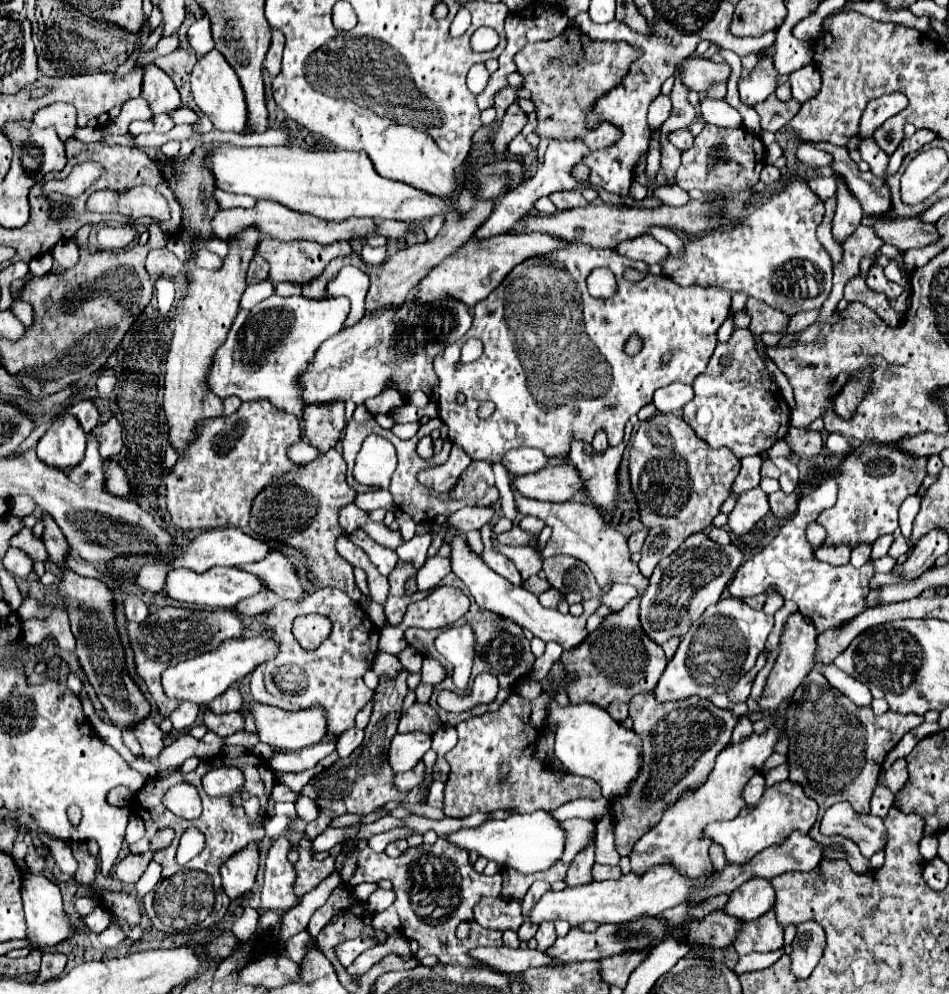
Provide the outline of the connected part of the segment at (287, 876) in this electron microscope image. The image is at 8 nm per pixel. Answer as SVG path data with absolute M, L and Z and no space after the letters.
M287 834L277 838L267 854L265 862L265 878L261 890L261 908L265 910L281 910L289 912L299 904L295 894L297 872L293 864L287 860L291 850Z

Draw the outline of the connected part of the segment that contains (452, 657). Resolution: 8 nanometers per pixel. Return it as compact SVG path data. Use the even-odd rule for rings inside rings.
M469 626L447 628L435 638L435 648L453 666L451 678L459 690L467 688L473 666L473 630Z

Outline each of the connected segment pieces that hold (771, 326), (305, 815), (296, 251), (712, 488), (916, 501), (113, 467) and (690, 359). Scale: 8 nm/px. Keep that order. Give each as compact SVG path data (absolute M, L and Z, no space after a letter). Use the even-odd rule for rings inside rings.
M755 298L747 300L745 308L751 314L751 324L749 324L751 332L755 332L755 334L763 334L763 332L785 334L791 316L787 316L779 310L771 310L771 306L767 306L765 302L759 302Z
M303 794L297 796L295 806L297 806L299 818L303 818L305 822L311 822L311 820L315 820L315 818L321 814L321 806L319 806L315 800L311 800L311 798L303 796Z
M263 238L257 246L257 254L261 254L271 270L269 270L269 278L275 282L293 282L293 284L307 284L311 280L315 280L317 276L323 274L323 270L327 268L327 264L339 256L339 254L349 254L351 252L351 244L347 240L339 240L333 244L317 244L311 240L291 240L291 242L279 242L273 238Z
M655 414L653 418L641 422L639 430L633 436L631 450L629 450L629 476L631 476L631 492L637 500L639 506L639 518L641 524L649 530L643 550L641 550L641 560L639 560L639 570L647 578L653 574L653 568L673 554L681 542L695 534L703 532L705 528L713 526L713 518L721 512L721 504L729 498L731 486L739 474L739 458L729 450L729 448L711 448L705 444L693 428L685 424L683 418L675 414Z
M915 492L911 494L903 506L901 506L901 522L899 522L899 528L901 528L901 534L905 536L909 548L913 548L913 542L911 542L911 532L913 532L913 522L915 522L915 514L919 512L919 504L921 504L921 496Z
M115 458L103 460L103 468L105 468L103 488L105 488L107 494L119 496L119 498L129 498L129 496L133 496L131 484L129 484L127 474L125 474L125 468L123 468Z
M573 244L569 246L567 250L559 250L559 252L553 252L553 254L545 254L541 258L529 258L529 262L523 262L521 266L515 266L515 270L511 274L507 274L505 282L495 288L485 300L481 300L479 304L475 304L473 308L473 326L469 328L469 332L461 338L461 342L455 342L453 346L447 346L443 354L439 354L435 358L435 372L439 376L439 394L441 394L441 400L439 400L439 418L449 426L449 436L451 436L451 442L453 444L459 444L471 458L479 458L479 460L487 460L491 464L501 464L503 456L513 450L513 448L539 448L543 450L549 458L555 458L555 456L567 456L567 450L569 450L569 442L571 438L581 438L581 440L587 440L591 442L593 440L593 434L596 434L599 428L607 430L607 434L611 436L617 436L621 434L623 436L623 428L627 424L627 420L631 416L636 415L641 406L649 404L651 398L653 398L653 392L661 386L667 386L671 382L683 382L683 384L693 384L693 380L705 372L707 368L707 362L717 346L717 330L719 326L725 322L727 314L729 314L729 306L731 306L731 294L729 290L725 288L719 288L719 286L709 286L709 288L703 288L703 286L679 286L675 284L671 278L665 278L665 276L655 276L649 272L649 264L641 262L641 260L631 260L631 258L625 258L623 254L611 250L611 248L593 248L593 246L585 246L585 244ZM601 266L607 266L611 268L611 272L615 274L615 280L617 280L617 292L613 294L613 298L593 298L587 290L587 276L591 274L593 268L601 268ZM625 268L637 268L641 272L645 272L645 278L639 282L639 284L627 284L623 280L623 270ZM631 336L639 336L643 340L643 348L639 354L635 356L629 356L625 352L625 344ZM469 338L479 338L483 342L483 354L481 358L477 358L475 362L471 364L463 364L459 366L459 356L461 356L461 346L469 340ZM663 354L673 354L673 360L669 362L669 366L663 366L661 364L661 356ZM457 392L463 392L467 396L467 402L465 404L457 404L455 402L455 394ZM481 402L495 402L495 412L491 418L479 418L477 416L477 408L481 406ZM567 412L569 412L569 418L571 418L571 412L573 412L573 418L575 418L575 424L567 428Z

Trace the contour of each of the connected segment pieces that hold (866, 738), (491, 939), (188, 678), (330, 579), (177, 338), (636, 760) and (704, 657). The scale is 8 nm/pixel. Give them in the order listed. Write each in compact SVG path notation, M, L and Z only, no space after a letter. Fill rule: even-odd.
M813 668L809 678L805 678L789 700L789 780L805 786L805 792L817 800L819 810L827 810L827 800L839 794L841 800L849 800L857 812L869 812L869 800L887 752L903 734L921 722L923 718L915 714L897 714L889 710L883 716L875 716L869 706L859 708L835 690L819 668Z
M439 838L433 846L421 844L417 848L407 848L399 858L389 858L387 854L377 854L371 848L353 852L353 858L345 862L341 870L343 884L357 886L361 882L377 882L387 878L393 882L393 892L397 894L393 906L401 916L401 932L409 938L411 952L415 958L425 958L435 954L441 964L453 966L475 966L489 968L487 964L471 958L471 950L477 946L501 946L501 930L489 930L473 922L473 908L483 896L501 896L503 876L481 876L469 866L467 850L453 846L449 840ZM461 920L473 922L473 932L467 940L455 936L455 928Z
M261 632L261 634L249 636L249 638L231 638L205 654L179 662L177 666L171 666L161 676L161 682L163 682L165 694L169 698L177 698L181 702L189 700L189 702L197 702L197 704L207 704L213 698L217 698L219 694L223 694L227 688L235 686L247 674L251 674L259 664L275 658L277 652L279 652L279 642L273 638L271 632Z
M331 448L329 452L321 454L317 460L309 462L297 474L279 478L273 490L259 494L259 498L255 498L253 502L249 528L257 534L263 534L265 538L279 540L285 542L287 546L301 550L309 558L311 574L319 588L325 586L339 588L345 594L349 594L355 602L359 602L361 590L355 584L353 566L345 558L341 558L335 550L335 540L337 536L343 534L337 522L337 510L345 504L351 504L355 494L357 492L345 480L343 456L335 448Z
M237 238L225 240L229 254L225 256L221 268L207 270L199 268L195 254L185 258L185 280L183 294L175 306L175 332L171 338L171 348L167 356L167 374L165 374L165 416L169 438L177 454L181 454L189 440L195 438L195 422L203 418L215 418L223 414L223 402L217 394L209 390L207 374L213 364L217 348L225 342L227 332L233 324L233 318L239 310L239 300L247 288L247 270L251 261L246 261L245 246L239 245Z
M551 696L547 712L549 714L545 718L545 726L555 726L555 756L565 764L565 768L571 774L581 774L597 780L607 800L625 794L627 784L631 782L633 776L637 776L637 770L641 768L641 738L633 730L627 730L619 722L615 722L601 706L593 706L591 702L561 706L557 698Z
M729 596L709 606L703 616L693 622L689 632L681 638L675 656L669 660L659 684L653 690L657 702L673 702L689 696L711 698L713 692L727 694L741 674L749 672L761 650L765 648L767 636L773 628L773 616L749 608L745 602Z

